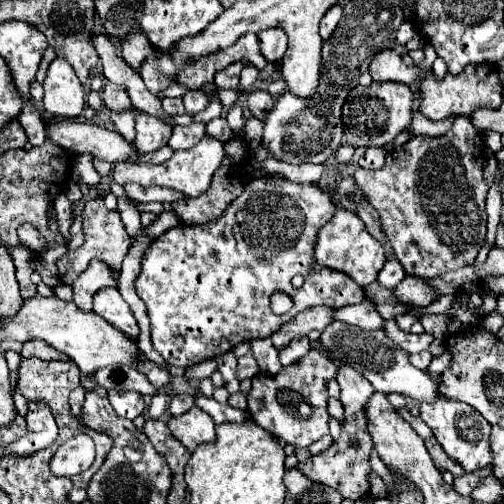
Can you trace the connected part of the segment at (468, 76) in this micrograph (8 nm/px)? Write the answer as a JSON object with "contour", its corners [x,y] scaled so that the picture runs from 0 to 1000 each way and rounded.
{"contour":[[[929,127],[913,147],[885,147],[877,159],[845,147],[833,159],[833,210],[829,218],[853,238],[881,238],[893,230],[933,230],[948,214],[992,214],[996,167],[980,127]]]}

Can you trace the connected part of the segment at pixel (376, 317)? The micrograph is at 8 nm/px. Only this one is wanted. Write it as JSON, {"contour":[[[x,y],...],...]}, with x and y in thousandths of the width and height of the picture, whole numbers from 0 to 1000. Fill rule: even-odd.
{"contour":[[[722,595],[714,603],[683,607],[683,611],[663,615],[659,635],[675,635],[683,643],[710,647],[718,655],[754,655],[758,639],[762,639],[762,631],[746,619],[746,611],[738,607],[734,595]]]}

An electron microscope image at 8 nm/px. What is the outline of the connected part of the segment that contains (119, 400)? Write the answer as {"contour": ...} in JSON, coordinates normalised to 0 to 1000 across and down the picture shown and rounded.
{"contour":[[[214,774],[214,794],[234,825],[266,833],[290,813],[290,798],[282,782],[270,778],[238,778],[238,774]]]}

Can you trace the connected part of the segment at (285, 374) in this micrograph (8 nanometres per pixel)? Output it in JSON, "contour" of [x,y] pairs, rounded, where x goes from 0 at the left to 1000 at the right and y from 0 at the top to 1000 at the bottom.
{"contour":[[[615,690],[615,698],[595,710],[583,722],[560,726],[560,734],[544,746],[532,742],[512,742],[500,750],[500,774],[492,778],[492,821],[496,829],[520,845],[524,853],[540,857],[567,881],[579,881],[583,889],[611,889],[619,877],[635,873],[639,865],[651,861],[647,849],[647,742],[667,742],[671,730],[667,722],[651,710],[643,690]]]}

